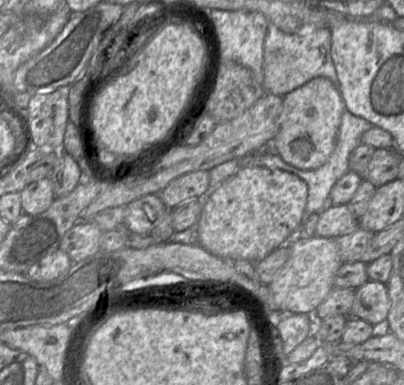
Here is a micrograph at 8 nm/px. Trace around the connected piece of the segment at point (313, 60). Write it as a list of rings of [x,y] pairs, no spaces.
[[[268,22],[263,51],[263,88],[276,96],[285,96],[316,77],[328,78],[338,89],[339,82],[331,57],[331,32],[328,27],[300,29],[297,33],[282,32]]]

